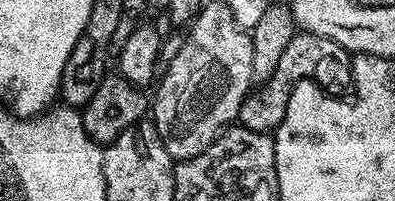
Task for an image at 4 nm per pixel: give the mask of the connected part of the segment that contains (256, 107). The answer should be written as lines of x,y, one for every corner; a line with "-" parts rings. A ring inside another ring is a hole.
296,33
292,37
292,41
288,41
288,49
284,49
284,53
281,54
280,62
273,70
272,77
268,77
268,81
257,84
240,105
237,122
253,131
267,133
277,131
284,121
284,113
288,109
288,97
294,87
299,86
303,81
313,81
319,88
330,93
349,92
354,82
353,64
351,52
336,45
336,41
319,35
-
310,79
315,79
315,81

